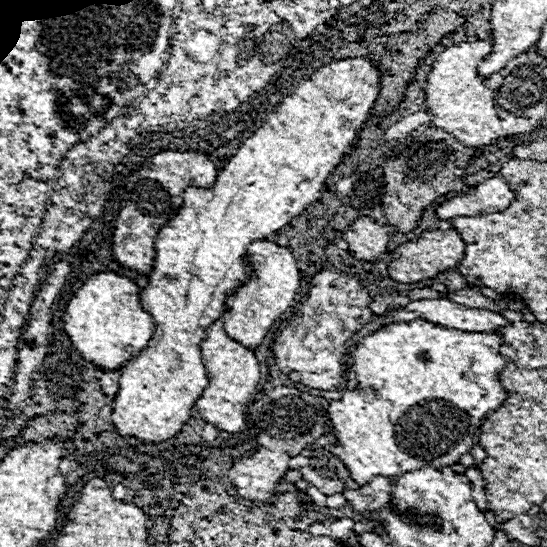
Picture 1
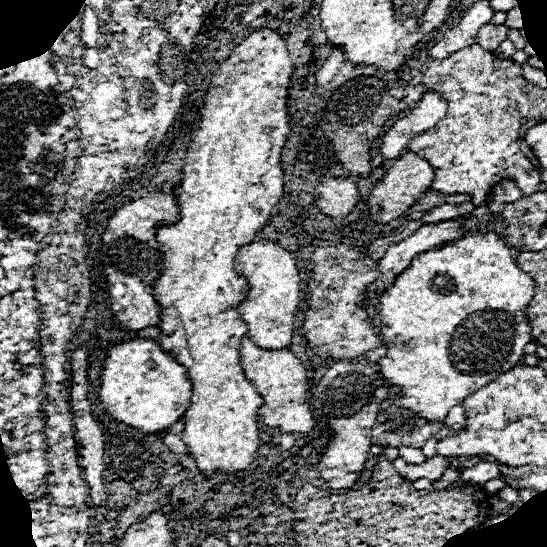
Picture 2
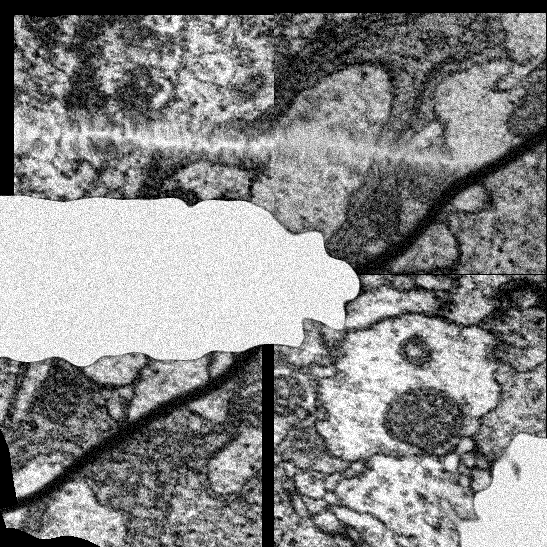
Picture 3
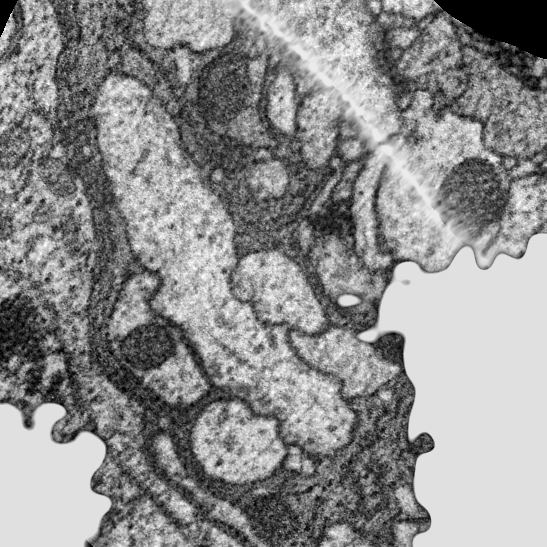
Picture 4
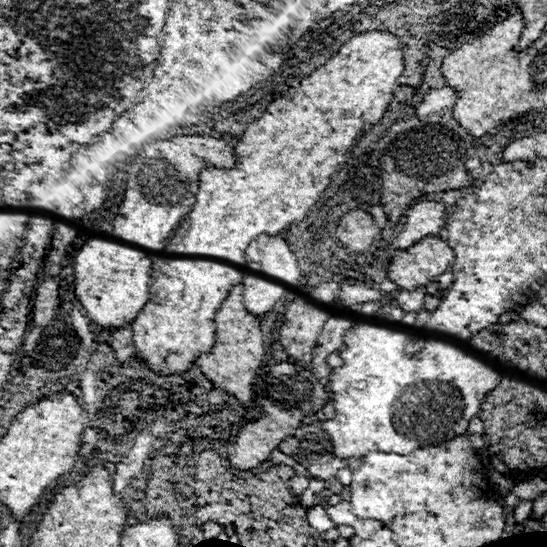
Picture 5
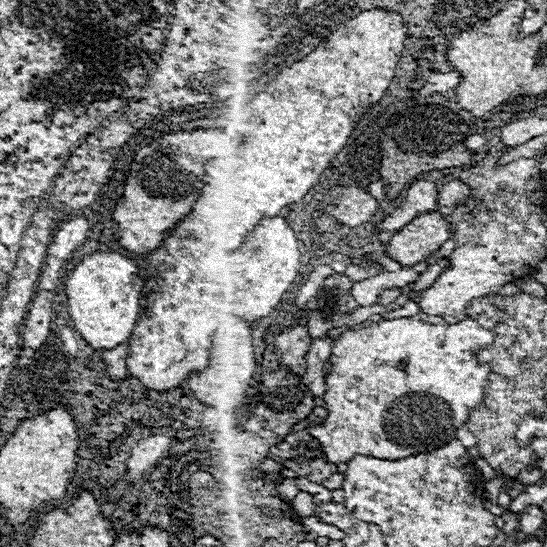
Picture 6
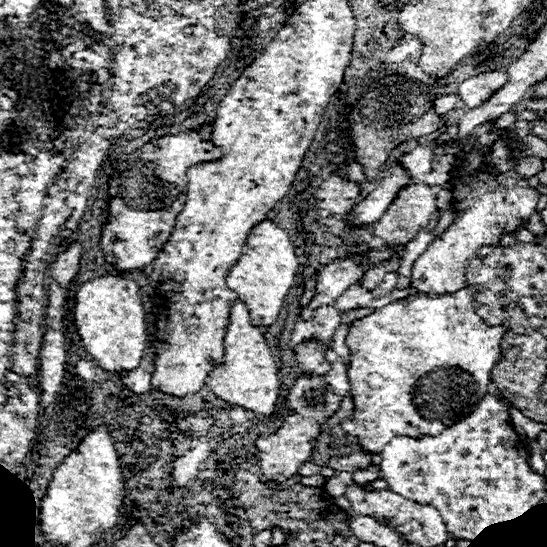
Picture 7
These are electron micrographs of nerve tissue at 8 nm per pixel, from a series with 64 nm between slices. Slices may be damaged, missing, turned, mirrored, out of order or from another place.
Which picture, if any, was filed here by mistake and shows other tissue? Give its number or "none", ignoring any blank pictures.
none

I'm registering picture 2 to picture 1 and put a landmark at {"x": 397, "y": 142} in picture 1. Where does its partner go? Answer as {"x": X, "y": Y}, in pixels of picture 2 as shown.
{"x": 324, "y": 100}

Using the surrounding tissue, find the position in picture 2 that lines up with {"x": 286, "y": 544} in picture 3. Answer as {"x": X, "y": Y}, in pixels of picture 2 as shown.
{"x": 416, "y": 519}

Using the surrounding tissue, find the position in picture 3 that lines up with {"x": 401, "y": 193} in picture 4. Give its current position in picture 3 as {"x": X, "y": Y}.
{"x": 395, "y": 339}

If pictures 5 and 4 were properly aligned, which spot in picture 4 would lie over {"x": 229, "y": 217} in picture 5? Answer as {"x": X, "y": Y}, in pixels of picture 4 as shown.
{"x": 201, "y": 293}

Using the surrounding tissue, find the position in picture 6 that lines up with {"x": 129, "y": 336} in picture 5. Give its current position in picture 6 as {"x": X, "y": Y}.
{"x": 121, "y": 363}

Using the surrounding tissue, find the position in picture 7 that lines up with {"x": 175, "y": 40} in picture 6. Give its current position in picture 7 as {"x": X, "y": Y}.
{"x": 125, "y": 59}

